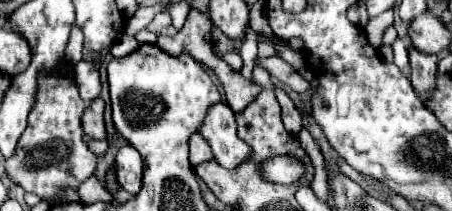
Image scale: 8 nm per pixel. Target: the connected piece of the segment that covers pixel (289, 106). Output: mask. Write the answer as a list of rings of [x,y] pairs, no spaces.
[[[275,89],[275,95],[277,95],[277,101],[279,101],[281,109],[283,109],[283,125],[285,125],[285,129],[289,133],[299,133],[301,127],[303,127],[299,109],[295,107],[295,103],[289,99],[289,95],[283,89]]]

